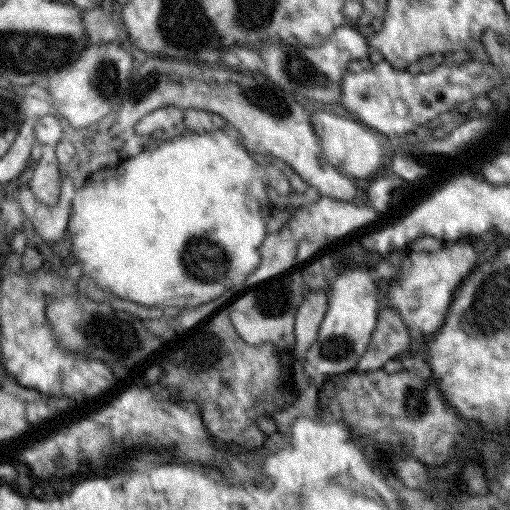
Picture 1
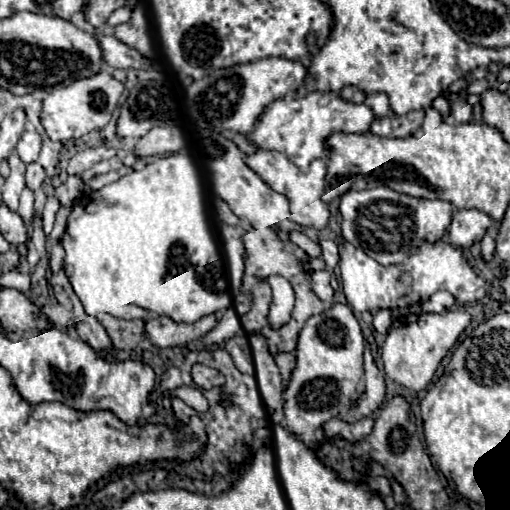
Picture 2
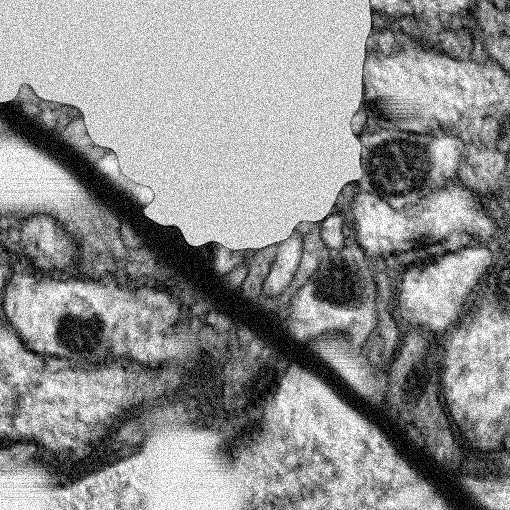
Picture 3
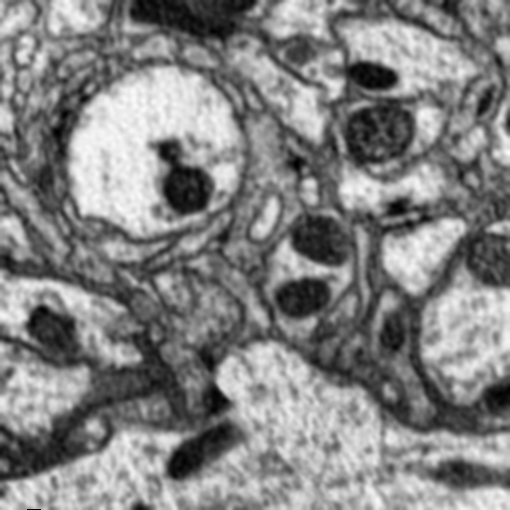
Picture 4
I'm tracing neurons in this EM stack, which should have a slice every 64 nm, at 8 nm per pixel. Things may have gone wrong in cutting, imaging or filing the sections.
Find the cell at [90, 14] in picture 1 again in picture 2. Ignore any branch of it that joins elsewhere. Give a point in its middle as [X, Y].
[116, 55]

